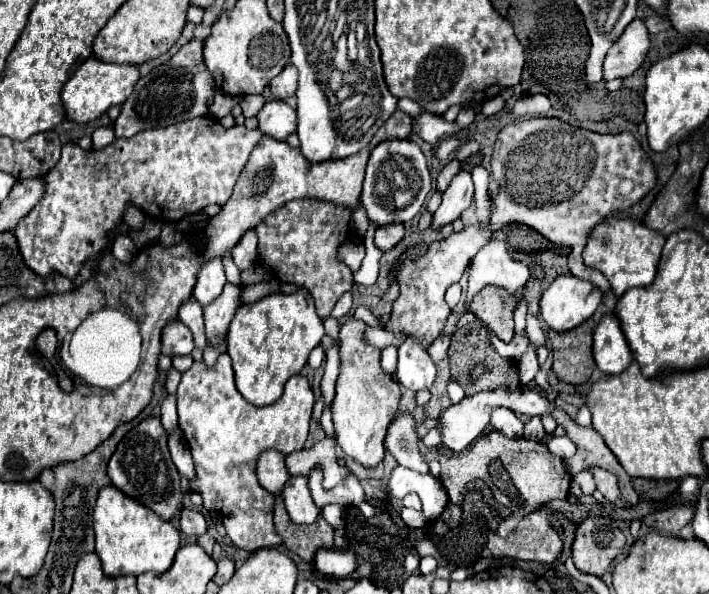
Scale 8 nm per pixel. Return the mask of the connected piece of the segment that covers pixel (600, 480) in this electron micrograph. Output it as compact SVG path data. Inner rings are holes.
M589 468L595 476L595 482L597 482L597 490L609 500L609 502L615 502L619 500L619 484L617 484L617 478L603 470L603 468Z

